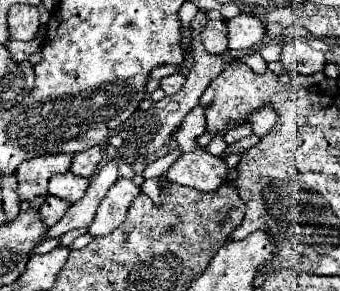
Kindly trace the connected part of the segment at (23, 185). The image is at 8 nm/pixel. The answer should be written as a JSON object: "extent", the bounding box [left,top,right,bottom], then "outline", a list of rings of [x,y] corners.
{"extent":[17,154,71,202],"outline":[[[47,154],[25,160],[17,168],[17,194],[21,202],[31,202],[35,196],[47,194],[47,182],[57,172],[69,172],[71,154]]]}

